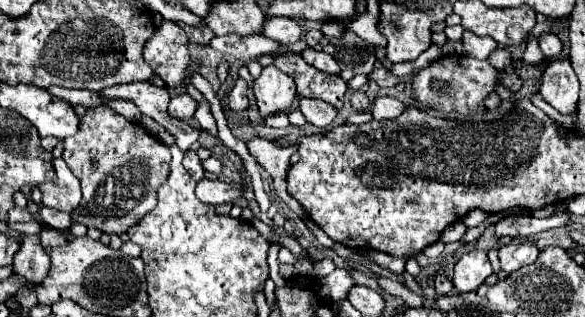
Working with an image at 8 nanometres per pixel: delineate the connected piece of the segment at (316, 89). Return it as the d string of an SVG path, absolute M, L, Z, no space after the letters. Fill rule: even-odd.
M291 52L275 54L275 66L295 80L299 96L325 100L337 110L343 108L343 100L347 92L347 82L343 82L343 78L319 72L317 68L309 66L299 54L291 54Z

